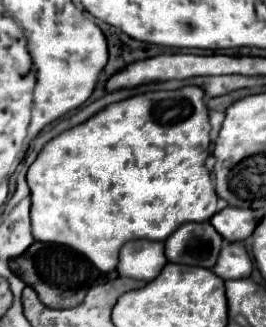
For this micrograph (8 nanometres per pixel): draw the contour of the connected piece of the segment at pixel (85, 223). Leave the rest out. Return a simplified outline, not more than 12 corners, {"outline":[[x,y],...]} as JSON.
{"outline":[[195,86],[107,106],[27,172],[31,228],[117,268],[209,220]]}

